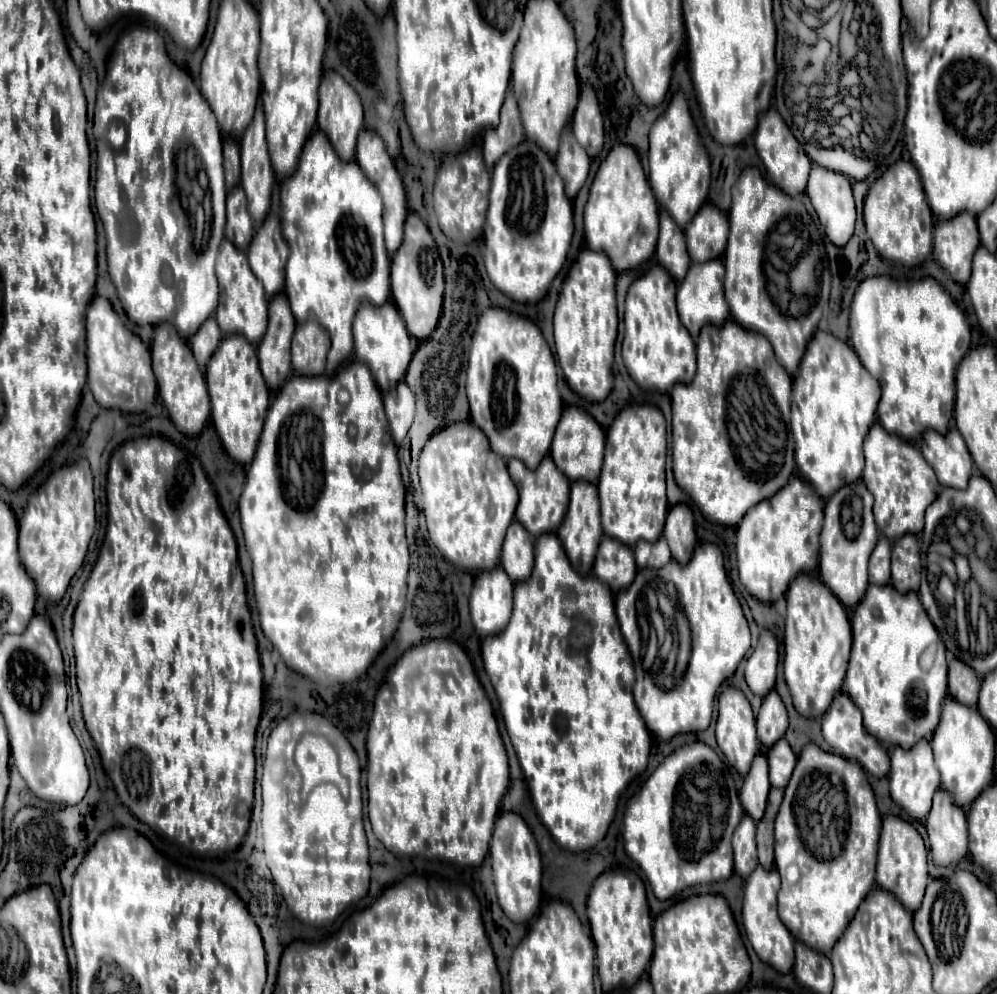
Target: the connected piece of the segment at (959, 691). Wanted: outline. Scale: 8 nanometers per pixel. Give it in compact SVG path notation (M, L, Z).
M952 659L950 661L950 669L948 669L948 693L958 699L964 705L976 705L976 697L980 691L980 677L976 675L976 671L968 665L964 665L964 661L960 659Z

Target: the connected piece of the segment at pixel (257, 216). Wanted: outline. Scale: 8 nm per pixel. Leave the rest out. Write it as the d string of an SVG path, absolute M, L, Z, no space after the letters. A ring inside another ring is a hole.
M260 99L256 103L256 111L254 117L248 125L248 129L244 131L242 139L240 139L240 159L242 159L242 187L246 191L246 199L248 199L248 209L250 215L254 219L256 225L260 225L270 209L270 195L272 195L272 187L274 187L274 169L268 157L268 147L266 147L266 133L264 133L264 109L260 109Z

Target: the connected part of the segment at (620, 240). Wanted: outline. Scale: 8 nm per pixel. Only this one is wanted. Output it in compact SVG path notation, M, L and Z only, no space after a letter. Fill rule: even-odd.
M614 143L608 157L600 163L584 207L584 233L586 245L594 251L608 253L616 271L642 265L656 249L658 203L636 151L626 143Z

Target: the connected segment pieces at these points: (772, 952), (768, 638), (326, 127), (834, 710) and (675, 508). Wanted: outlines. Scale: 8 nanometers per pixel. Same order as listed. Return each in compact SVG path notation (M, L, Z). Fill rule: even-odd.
M756 865L756 869L746 879L742 917L744 917L746 937L752 943L758 957L762 961L770 963L772 967L776 967L778 971L786 973L794 965L794 937L778 917L778 911L776 911L776 893L778 893L778 889L780 889L780 873L776 873L776 867L764 869L762 865Z
M762 629L754 653L746 661L746 683L752 693L764 697L776 683L778 667L778 641L772 631Z
M326 71L322 75L318 95L320 95L318 127L328 135L330 143L334 145L340 159L342 161L352 161L354 159L354 149L356 149L356 137L358 137L358 131L362 129L362 103L360 103L360 97L336 71Z
M838 691L834 695L832 705L822 715L822 735L824 735L826 743L834 749L834 753L838 753L842 757L848 757L848 759L856 759L868 775L872 775L872 777L884 777L888 773L890 761L888 761L886 747L880 745L880 741L876 741L876 737L872 737L864 729L862 717L860 717L860 709L856 709L854 701L850 697L844 697L842 691Z
M678 503L672 505L668 511L666 527L664 527L664 537L670 545L672 557L678 563L688 563L694 551L696 543L696 531L694 531L694 515L688 505Z

